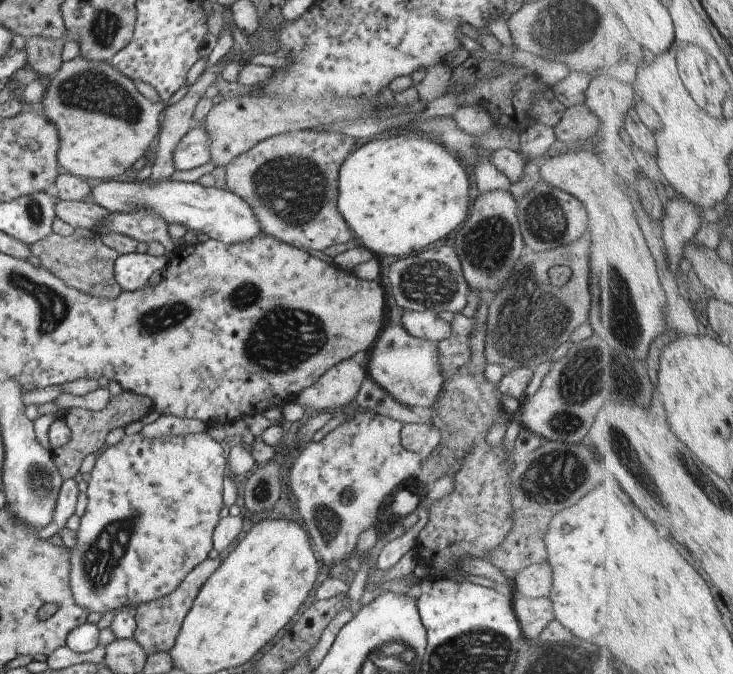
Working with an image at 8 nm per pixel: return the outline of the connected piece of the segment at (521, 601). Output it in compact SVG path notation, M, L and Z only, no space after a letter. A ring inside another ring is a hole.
M519 595L512 598L512 609L517 619L522 640L538 638L539 633L553 620L547 596L533 599Z

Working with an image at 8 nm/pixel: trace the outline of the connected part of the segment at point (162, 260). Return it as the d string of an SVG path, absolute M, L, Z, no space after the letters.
M123 253L115 259L112 273L121 291L136 291L147 286L147 278L156 268L166 265L166 257L147 253Z

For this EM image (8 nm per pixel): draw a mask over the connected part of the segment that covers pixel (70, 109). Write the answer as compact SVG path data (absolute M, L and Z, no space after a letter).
M76 56L63 61L50 77L45 94L40 100L42 114L55 127L58 138L56 161L66 173L83 179L122 179L131 165L147 150L155 138L166 104L152 103L143 97L133 81L123 76L110 62L94 61Z

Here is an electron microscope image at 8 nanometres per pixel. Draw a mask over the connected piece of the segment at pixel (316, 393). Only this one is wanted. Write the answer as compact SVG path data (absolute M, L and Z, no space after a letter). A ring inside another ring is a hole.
M352 359L340 360L330 366L317 380L313 381L307 388L299 391L295 398L291 400L303 408L313 408L317 411L339 410L355 398L361 381L367 376L365 367L358 366Z

